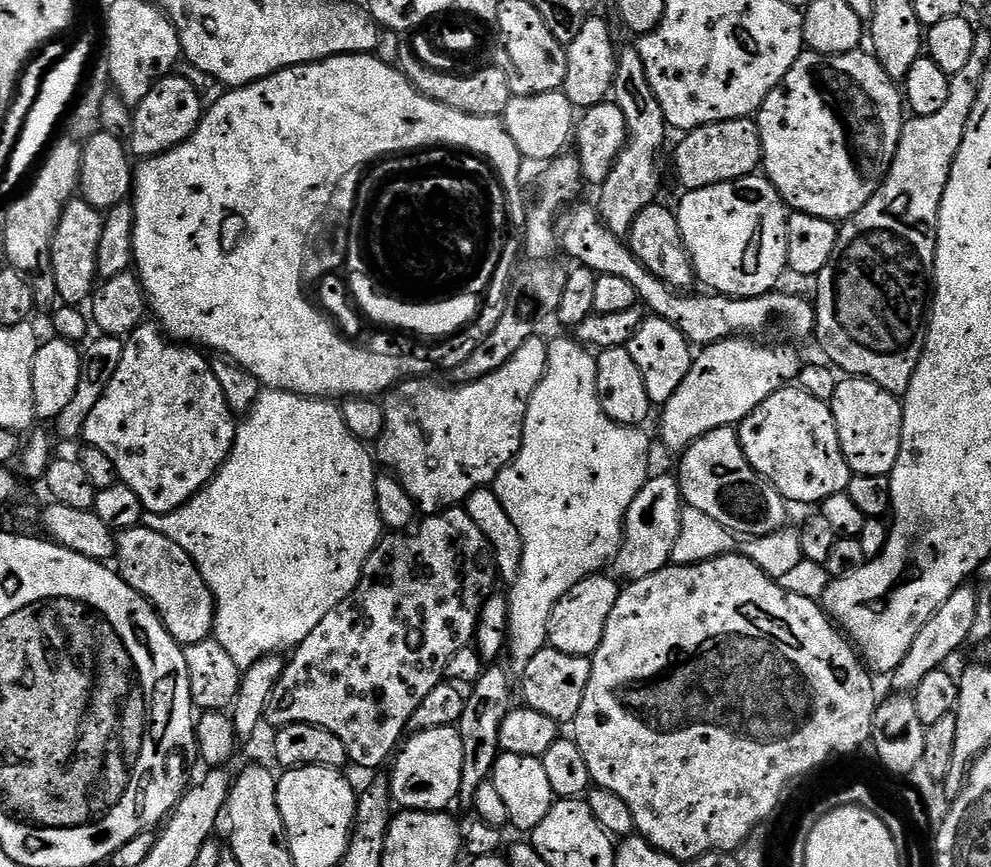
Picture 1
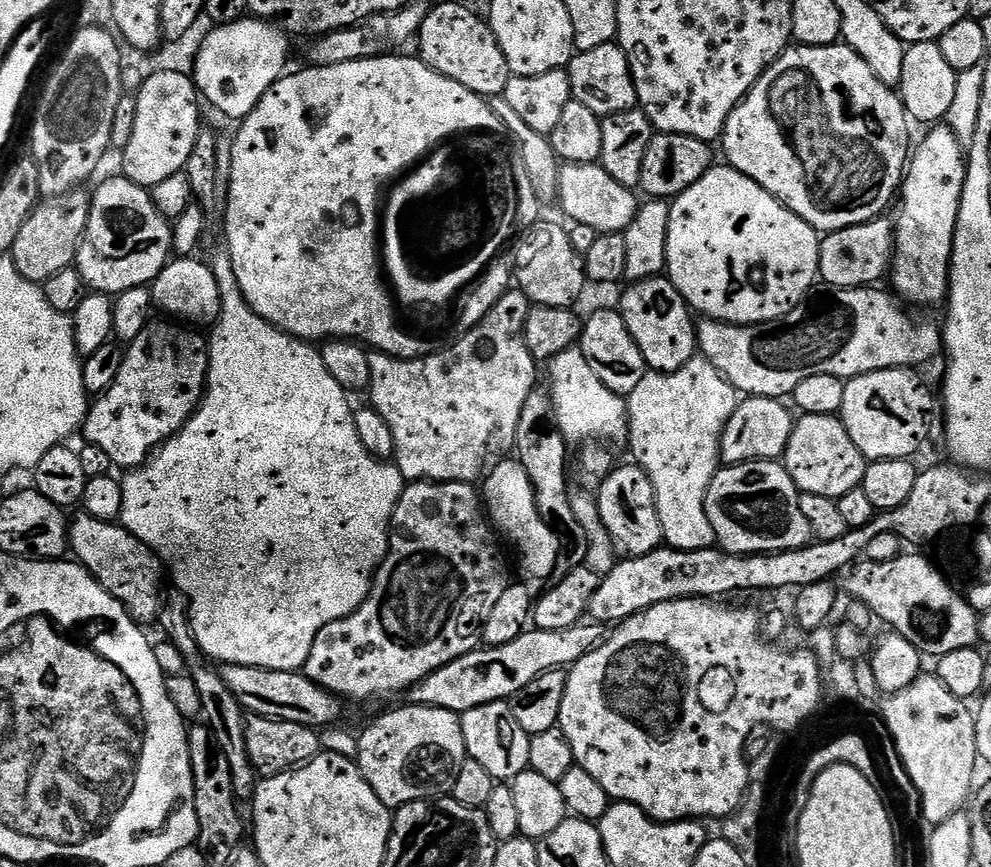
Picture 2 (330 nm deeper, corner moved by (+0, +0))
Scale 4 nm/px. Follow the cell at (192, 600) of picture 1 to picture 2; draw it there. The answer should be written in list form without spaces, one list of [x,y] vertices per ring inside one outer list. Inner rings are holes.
[[[86,511],[72,516],[68,529],[70,552],[84,569],[104,587],[141,626],[155,625],[160,619],[160,572],[162,561],[150,551],[134,534],[130,534],[119,523],[99,520]]]

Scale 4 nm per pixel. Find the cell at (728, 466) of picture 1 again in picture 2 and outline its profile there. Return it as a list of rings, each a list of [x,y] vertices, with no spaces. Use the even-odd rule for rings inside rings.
[[[751,460],[721,467],[705,494],[705,512],[716,531],[715,543],[739,556],[806,547],[813,535],[810,522],[802,515],[800,494],[783,463]]]

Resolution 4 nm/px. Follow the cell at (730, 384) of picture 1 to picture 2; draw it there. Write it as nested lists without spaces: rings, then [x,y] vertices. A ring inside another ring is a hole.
[[[635,462],[613,467],[612,473],[598,486],[594,499],[602,522],[625,557],[650,554],[665,543],[662,523],[659,522],[654,486],[644,469]]]

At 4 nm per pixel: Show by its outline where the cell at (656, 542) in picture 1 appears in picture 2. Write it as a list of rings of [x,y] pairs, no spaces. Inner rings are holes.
[[[750,396],[741,399],[729,420],[725,422],[725,429],[722,430],[721,461],[728,466],[745,464],[751,460],[779,461],[790,442],[794,423],[791,411],[793,412],[793,409],[780,398]]]

